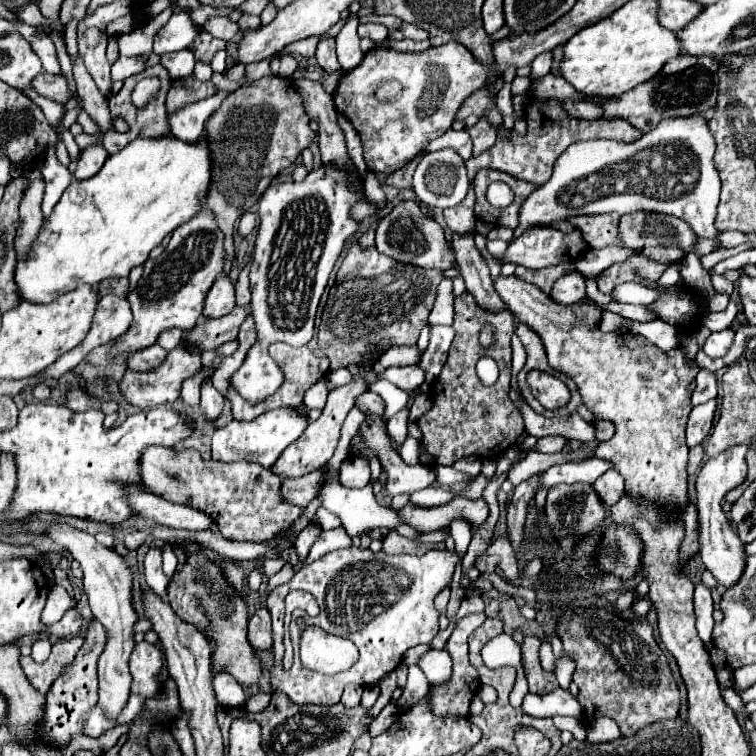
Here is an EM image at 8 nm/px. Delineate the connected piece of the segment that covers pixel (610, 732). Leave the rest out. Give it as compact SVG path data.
M598 718L594 726L588 728L586 732L588 732L588 742L610 742L620 738L618 724L610 718Z

